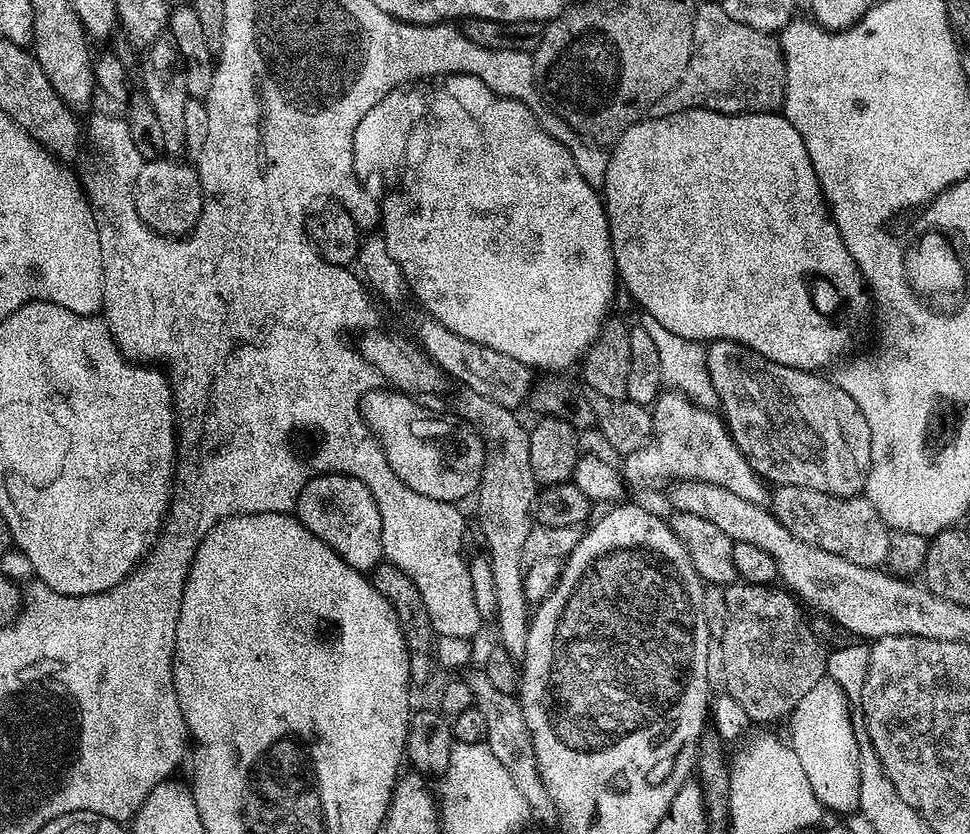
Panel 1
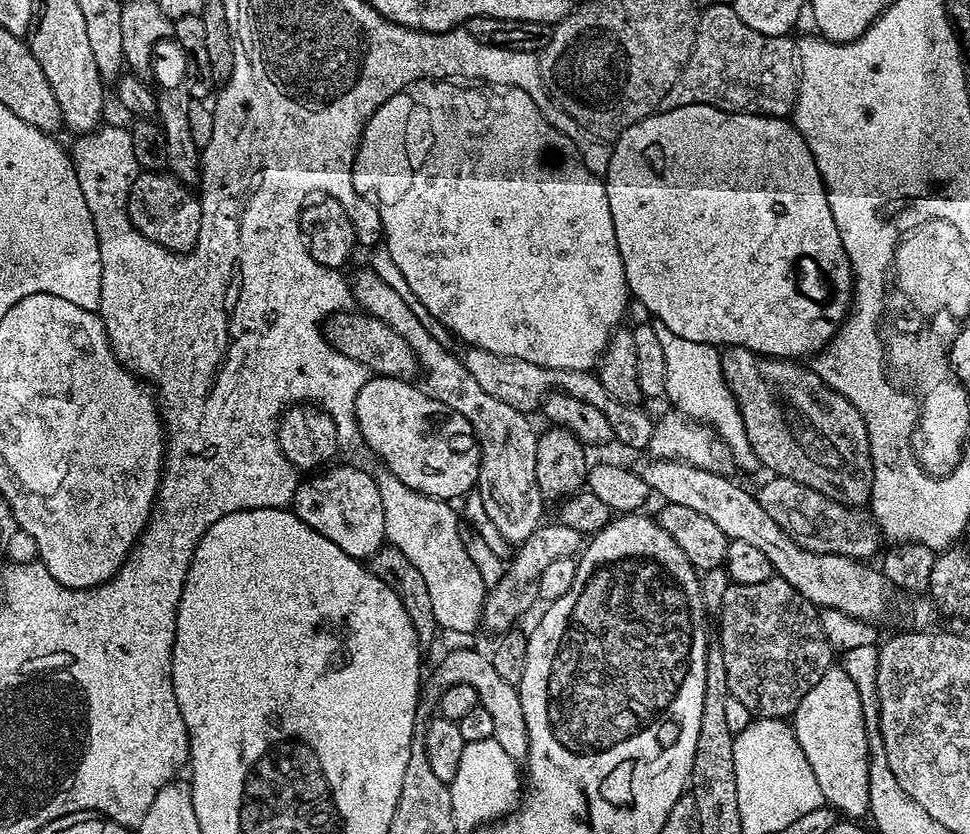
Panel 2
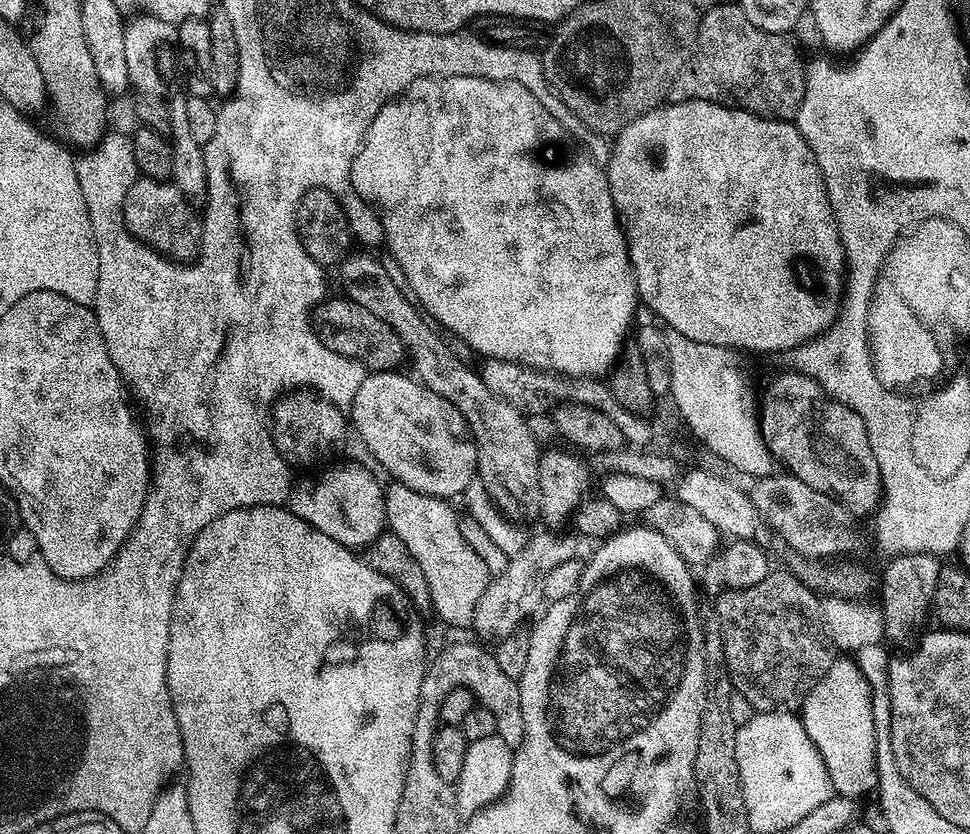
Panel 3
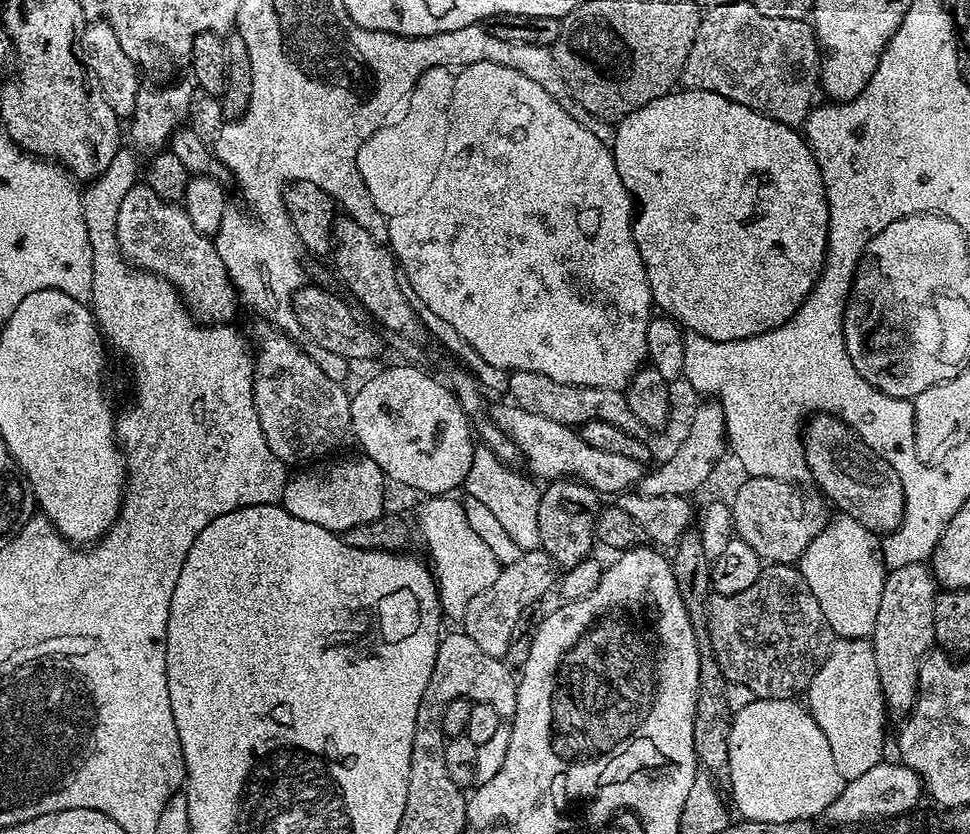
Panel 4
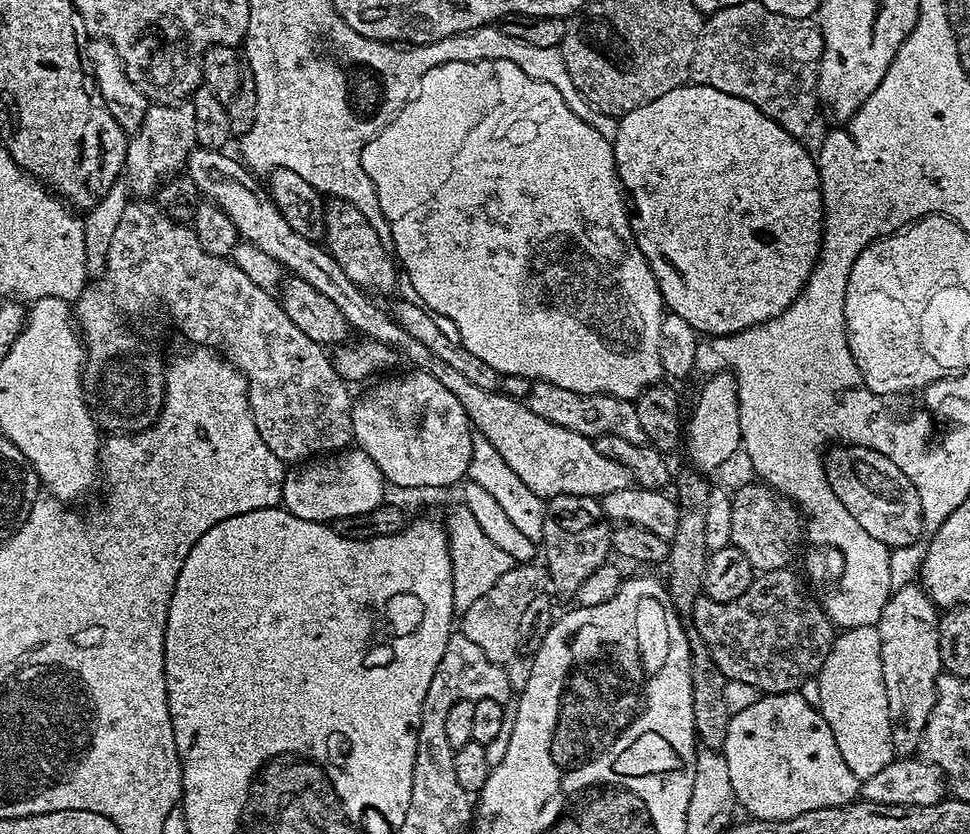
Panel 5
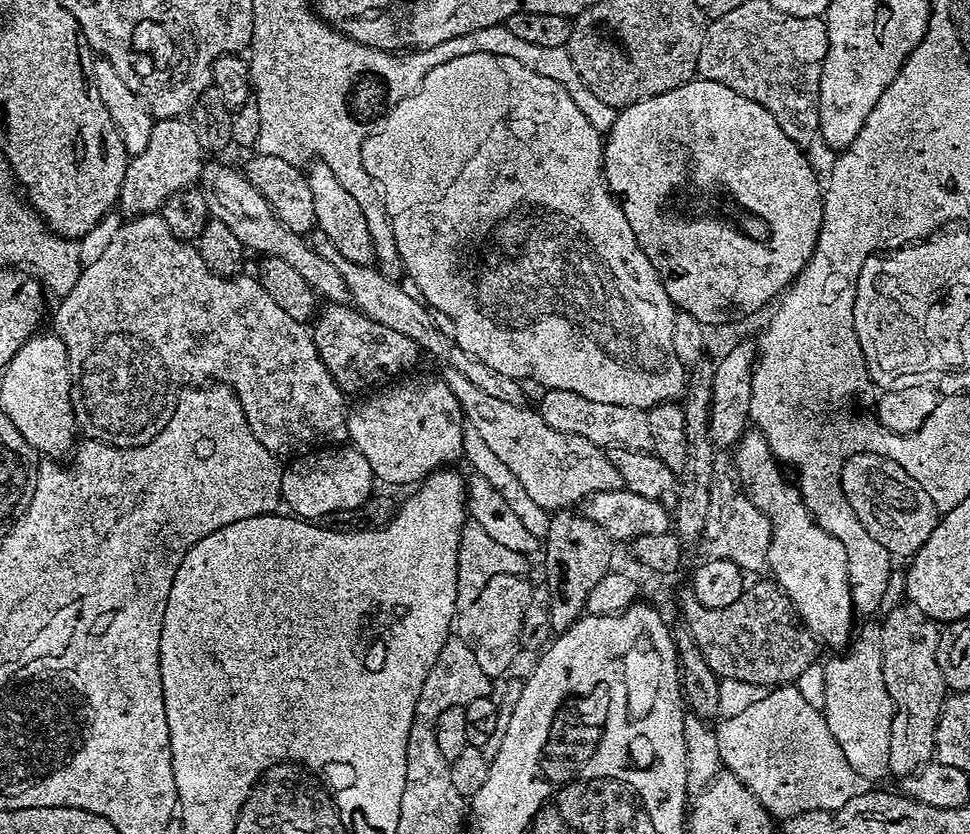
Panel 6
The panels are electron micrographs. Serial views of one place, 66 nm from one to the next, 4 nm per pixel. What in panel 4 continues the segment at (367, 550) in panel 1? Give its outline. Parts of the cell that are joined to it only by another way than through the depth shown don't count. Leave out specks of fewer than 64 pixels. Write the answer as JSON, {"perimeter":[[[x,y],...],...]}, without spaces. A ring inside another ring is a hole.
{"perimeter":[[[365,456],[346,458],[328,465],[313,465],[289,477],[283,490],[282,507],[304,522],[312,522],[342,534],[346,529],[378,519],[385,513],[386,477],[376,462]],[[322,466],[322,467],[320,467]]]}

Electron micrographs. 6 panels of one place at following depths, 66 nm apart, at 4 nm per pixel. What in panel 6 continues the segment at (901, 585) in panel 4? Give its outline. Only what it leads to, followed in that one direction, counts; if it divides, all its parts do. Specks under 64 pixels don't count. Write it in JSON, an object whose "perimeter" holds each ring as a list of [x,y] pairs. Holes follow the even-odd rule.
{"perimeter":[[[903,602],[892,613],[883,617],[880,624],[880,649],[882,650],[882,666],[886,690],[892,703],[896,705],[896,713],[890,726],[890,762],[888,772],[903,778],[909,772],[929,763],[936,754],[936,731],[940,722],[940,712],[944,709],[946,685],[942,670],[938,670],[938,638],[940,628],[937,621],[931,620],[918,606]]]}

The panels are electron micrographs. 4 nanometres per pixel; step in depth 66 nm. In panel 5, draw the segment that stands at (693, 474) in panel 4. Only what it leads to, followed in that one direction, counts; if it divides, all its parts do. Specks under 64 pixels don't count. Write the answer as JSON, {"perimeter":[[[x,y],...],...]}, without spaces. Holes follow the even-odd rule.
{"perimeter":[[[731,371],[713,372],[700,388],[696,396],[696,405],[692,408],[692,417],[686,420],[686,448],[692,459],[691,467],[697,473],[716,472],[735,452],[741,451],[740,407],[738,406],[738,386]]]}

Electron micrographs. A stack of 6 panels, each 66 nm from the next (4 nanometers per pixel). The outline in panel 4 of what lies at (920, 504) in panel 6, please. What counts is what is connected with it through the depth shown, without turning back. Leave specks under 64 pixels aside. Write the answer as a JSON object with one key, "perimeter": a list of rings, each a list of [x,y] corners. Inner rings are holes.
{"perimeter":[[[813,415],[803,429],[802,439],[811,483],[816,483],[821,488],[819,491],[833,505],[836,503],[843,515],[877,534],[899,528],[904,521],[904,491],[898,474],[882,457],[875,456],[860,443],[860,437],[840,417]]]}

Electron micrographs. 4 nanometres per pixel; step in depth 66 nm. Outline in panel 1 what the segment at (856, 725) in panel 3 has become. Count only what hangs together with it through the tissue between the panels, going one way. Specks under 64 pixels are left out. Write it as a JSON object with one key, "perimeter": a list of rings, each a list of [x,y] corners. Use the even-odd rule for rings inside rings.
{"perimeter":[[[819,680],[798,702],[792,712],[792,737],[790,743],[798,762],[806,772],[806,778],[817,800],[825,809],[841,814],[855,813],[860,806],[858,798],[858,762],[856,757],[856,732],[848,721],[844,709],[846,697],[833,680]]]}

